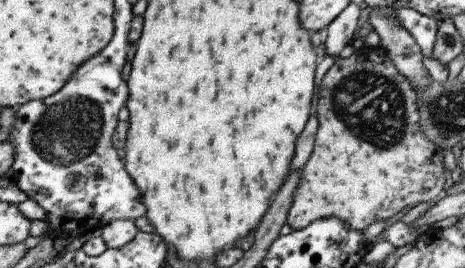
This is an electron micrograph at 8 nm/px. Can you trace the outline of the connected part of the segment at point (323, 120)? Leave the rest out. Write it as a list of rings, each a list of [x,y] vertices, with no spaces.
[[[363,46],[358,51],[354,51],[349,57],[337,57],[333,60],[332,65],[325,73],[319,88],[319,98],[315,105],[315,117],[318,119],[317,129],[315,132],[315,141],[312,147],[312,152],[307,158],[305,165],[299,170],[299,181],[292,193],[292,200],[286,215],[286,223],[292,230],[303,229],[308,223],[313,220],[326,218],[327,216],[335,216],[347,222],[348,228],[364,231],[367,225],[373,221],[385,221],[403,207],[409,205],[417,205],[421,201],[435,201],[443,194],[443,149],[432,144],[427,138],[423,137],[418,124],[418,109],[415,104],[415,91],[411,87],[406,77],[403,77],[392,61],[386,56],[385,50],[382,47],[365,47]]]

